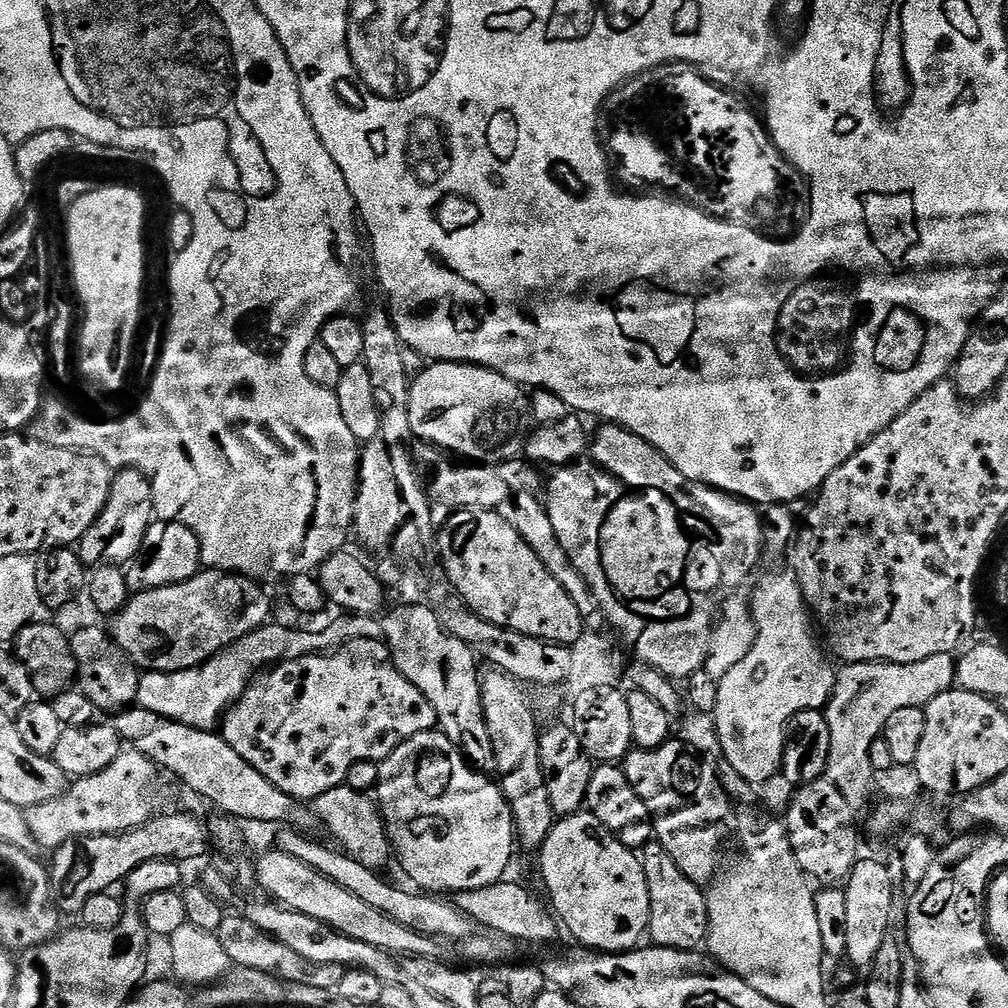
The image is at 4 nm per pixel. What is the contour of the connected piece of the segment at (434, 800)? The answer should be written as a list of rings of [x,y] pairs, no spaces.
[[[439,730],[431,732],[419,732],[414,734],[414,738],[410,738],[392,751],[389,756],[379,761],[380,780],[376,783],[374,789],[375,799],[378,801],[378,807],[381,816],[384,817],[384,822],[388,830],[388,842],[392,846],[394,860],[400,863],[400,868],[413,880],[417,889],[423,890],[428,894],[446,894],[449,892],[455,894],[457,892],[465,892],[466,890],[478,890],[485,888],[491,884],[499,884],[505,879],[504,871],[508,868],[508,863],[512,860],[512,846],[514,847],[514,829],[511,806],[505,800],[499,783],[492,784],[487,775],[482,772],[477,772],[472,765],[464,759],[464,753],[460,749],[455,748],[450,742],[450,738],[446,738],[444,733]]]

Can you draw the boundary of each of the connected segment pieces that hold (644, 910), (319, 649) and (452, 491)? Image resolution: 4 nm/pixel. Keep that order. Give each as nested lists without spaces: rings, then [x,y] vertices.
[[[581,810],[574,813],[573,816],[557,819],[548,837],[545,838],[544,844],[538,849],[538,855],[540,855],[540,876],[544,879],[545,890],[548,891],[549,897],[547,896],[547,899],[550,901],[551,911],[558,917],[559,923],[561,920],[568,927],[569,934],[580,943],[577,945],[588,950],[595,950],[600,954],[619,954],[635,949],[645,939],[648,931],[648,919],[650,918],[650,890],[646,886],[644,861],[633,849],[627,848],[613,832],[606,830],[606,826],[602,826],[602,822],[598,822],[598,818],[594,818],[592,812]]]
[[[340,614],[329,628],[321,632],[303,632],[284,624],[269,622],[263,628],[246,634],[238,642],[211,656],[204,664],[176,672],[147,672],[141,675],[136,704],[151,713],[178,721],[203,732],[211,732],[223,721],[225,712],[240,696],[261,670],[275,666],[282,660],[314,656],[340,648],[351,640],[383,640],[384,625],[376,616]]]
[[[524,458],[504,460],[501,464],[477,464],[475,462],[456,462],[456,465],[444,464],[433,474],[432,482],[430,480],[430,495],[437,505],[445,504],[448,510],[467,510],[469,512],[500,510],[503,509],[502,506],[508,499],[509,503],[524,492],[536,494],[539,493],[539,488],[541,491],[542,480],[540,484],[540,476],[535,471],[539,472]]]

